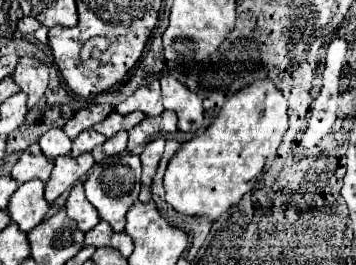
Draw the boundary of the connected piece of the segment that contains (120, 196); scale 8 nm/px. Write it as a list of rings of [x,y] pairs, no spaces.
[[[124,153],[124,155],[126,157],[116,159],[112,163],[94,165],[92,173],[84,181],[84,189],[86,189],[88,201],[96,207],[100,217],[112,225],[114,231],[124,231],[126,213],[132,207],[132,203],[138,201],[138,191],[140,191],[140,171],[142,171],[140,157],[138,155],[130,155],[130,153]]]

